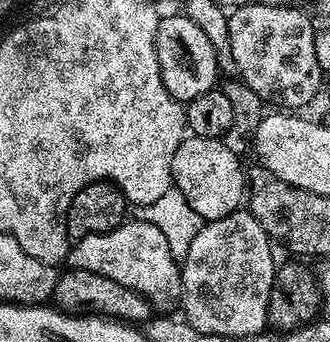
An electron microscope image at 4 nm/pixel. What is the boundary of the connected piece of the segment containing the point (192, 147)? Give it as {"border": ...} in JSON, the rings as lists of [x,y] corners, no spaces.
{"border":[[[185,136],[171,160],[173,186],[201,220],[218,220],[241,208],[246,195],[246,171],[237,155],[221,138]]]}

